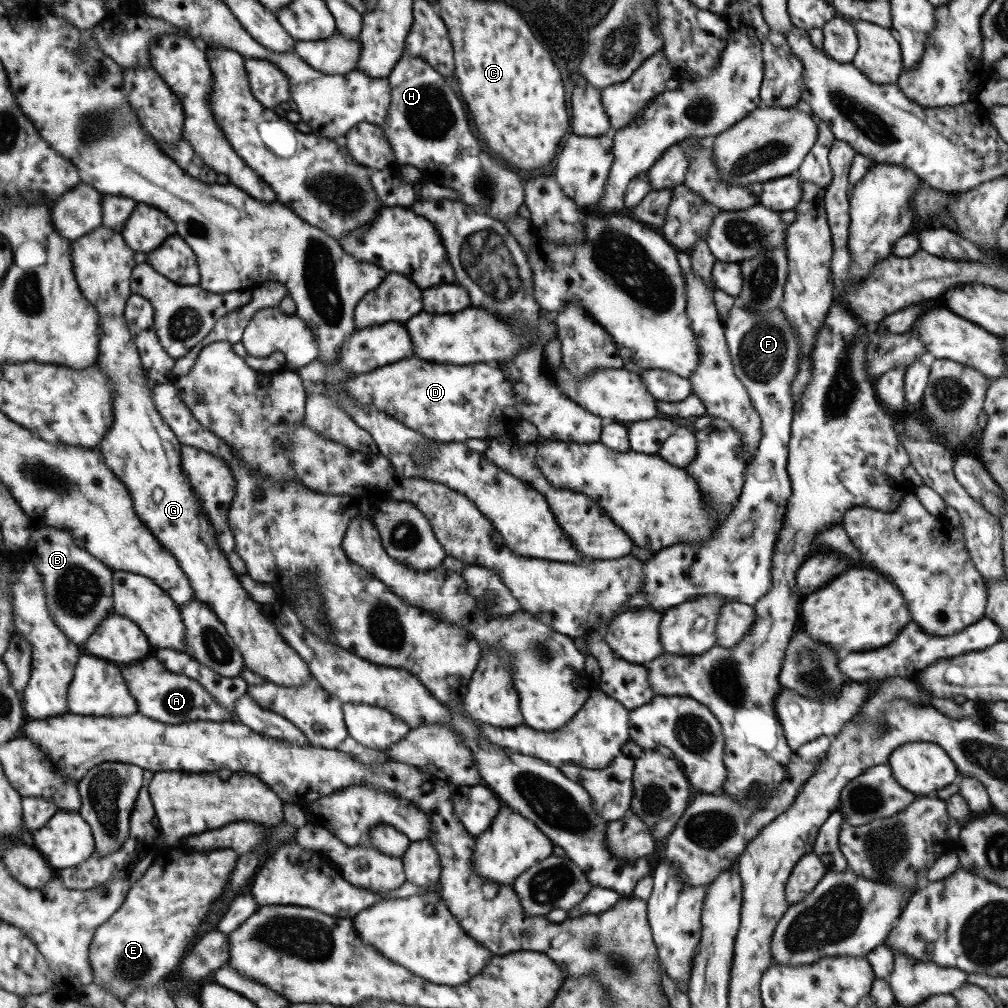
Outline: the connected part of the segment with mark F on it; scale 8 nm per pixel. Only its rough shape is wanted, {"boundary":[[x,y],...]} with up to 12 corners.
{"boundary":[[779,307],[721,324],[761,438],[739,498],[698,547],[644,560],[645,607],[771,586],[791,494],[799,341]]}

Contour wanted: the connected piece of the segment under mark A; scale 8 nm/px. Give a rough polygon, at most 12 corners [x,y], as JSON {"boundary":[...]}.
{"boundary":[[153,655],[121,674],[137,713],[171,725],[231,718]]}

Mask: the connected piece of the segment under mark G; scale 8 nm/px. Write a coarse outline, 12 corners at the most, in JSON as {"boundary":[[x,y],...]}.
{"boundary":[[71,241],[113,420],[96,446],[135,516],[273,685],[312,676],[219,550],[123,318],[134,252]]}

